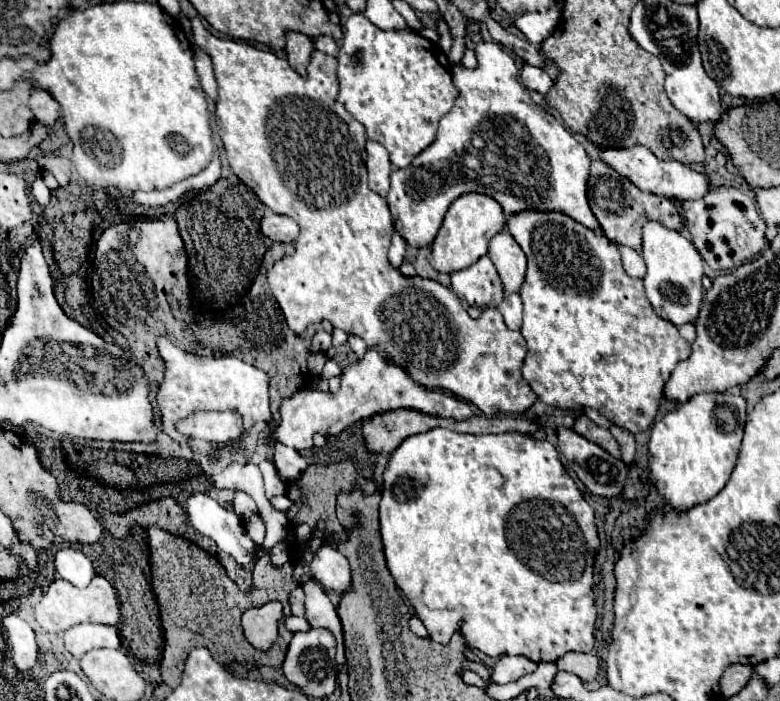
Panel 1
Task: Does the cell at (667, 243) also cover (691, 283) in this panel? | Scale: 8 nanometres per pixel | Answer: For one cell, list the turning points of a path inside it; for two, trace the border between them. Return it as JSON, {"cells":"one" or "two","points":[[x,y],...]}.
{"cells":"one","points":[[674,263]]}

